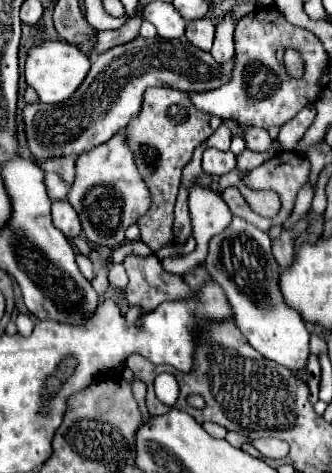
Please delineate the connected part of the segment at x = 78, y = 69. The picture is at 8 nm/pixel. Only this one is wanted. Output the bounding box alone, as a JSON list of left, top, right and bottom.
[25,40,91,104]

